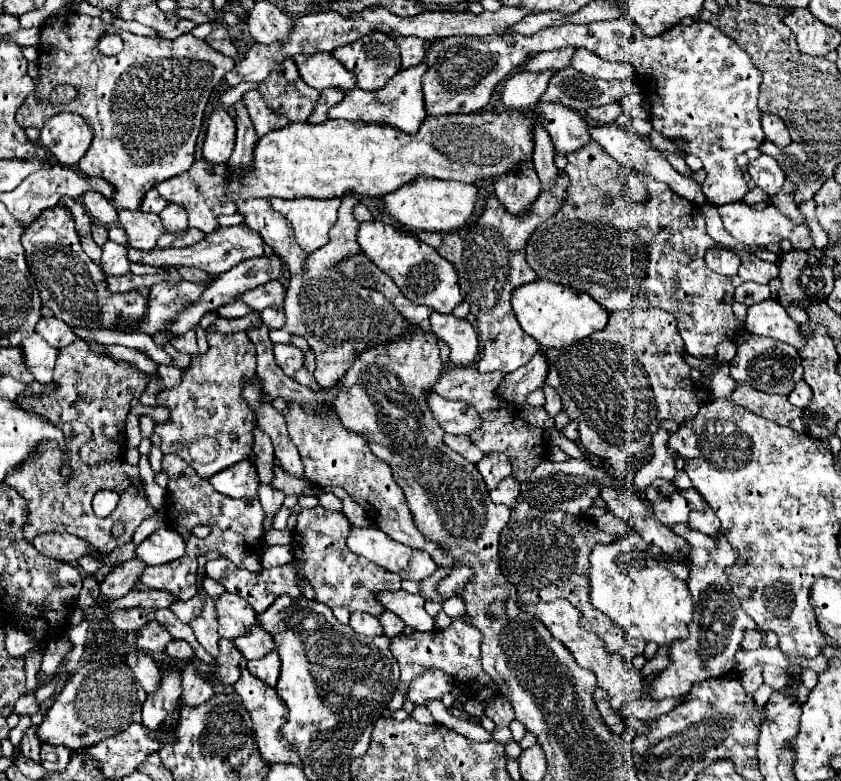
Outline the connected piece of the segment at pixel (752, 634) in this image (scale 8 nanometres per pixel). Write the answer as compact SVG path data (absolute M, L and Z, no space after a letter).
M747 630L741 642L741 648L745 650L757 650L761 646L761 634L757 630Z

